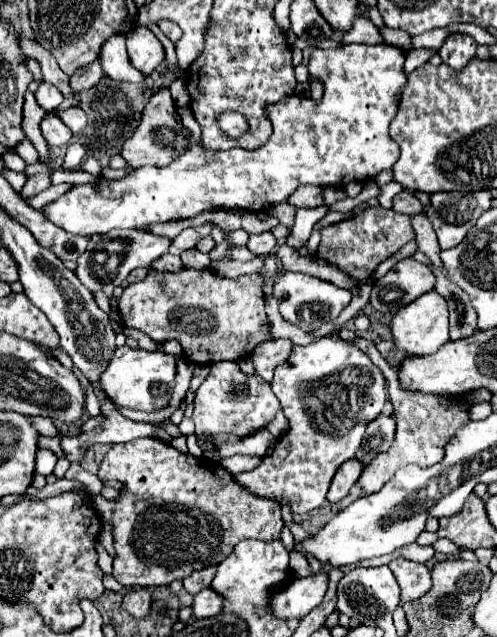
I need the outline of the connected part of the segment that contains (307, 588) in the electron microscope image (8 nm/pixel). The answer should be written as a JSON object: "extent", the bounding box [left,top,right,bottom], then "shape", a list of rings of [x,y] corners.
{"extent":[271,570,329,620],"shape":[[[323,570],[307,578],[295,578],[289,584],[289,588],[273,596],[271,608],[279,618],[301,620],[305,614],[309,614],[315,606],[321,604],[327,592],[327,584],[329,584],[329,576]]]}

